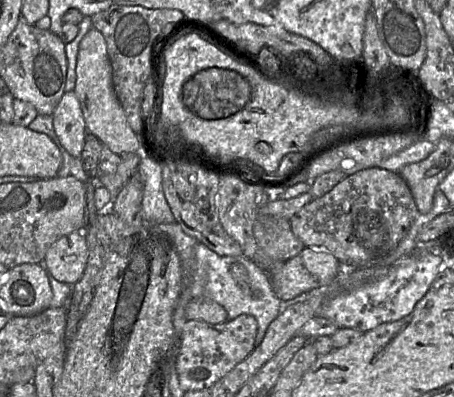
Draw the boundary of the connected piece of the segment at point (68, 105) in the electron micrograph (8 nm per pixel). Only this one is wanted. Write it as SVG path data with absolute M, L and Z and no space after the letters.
M74 91L63 94L51 116L55 133L65 150L70 155L81 158L87 130Z

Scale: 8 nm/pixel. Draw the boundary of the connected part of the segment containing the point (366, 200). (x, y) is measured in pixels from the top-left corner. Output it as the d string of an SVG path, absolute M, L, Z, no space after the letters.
M378 167L347 175L331 191L313 199L290 219L293 234L306 246L334 255L345 269L378 265L407 234L419 211L399 173Z

